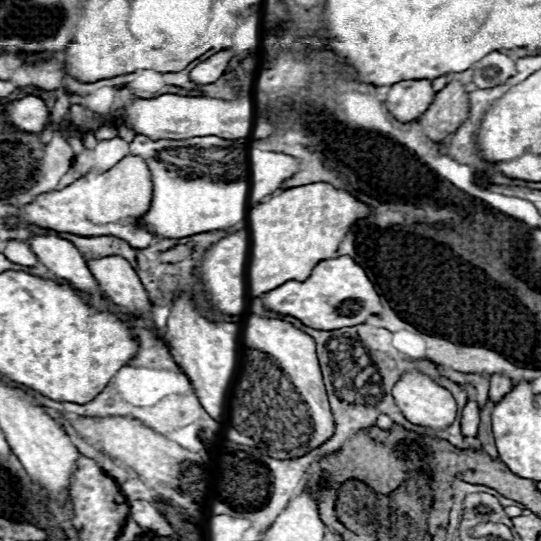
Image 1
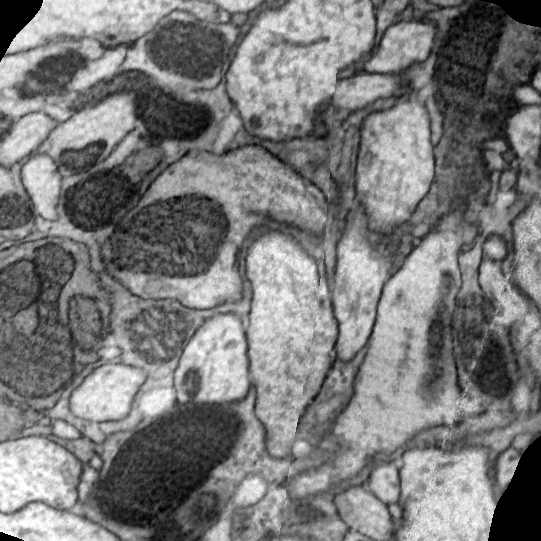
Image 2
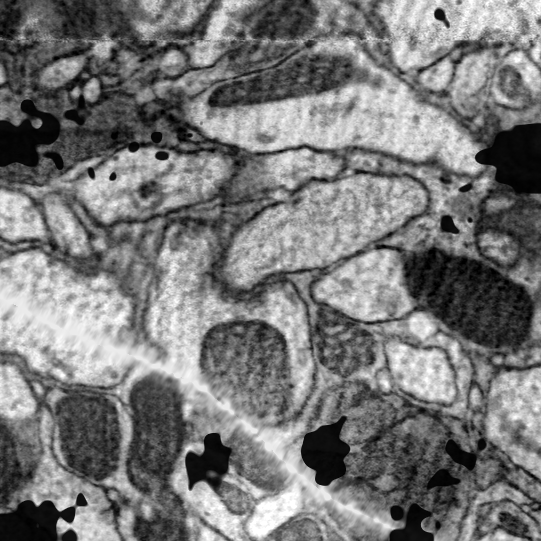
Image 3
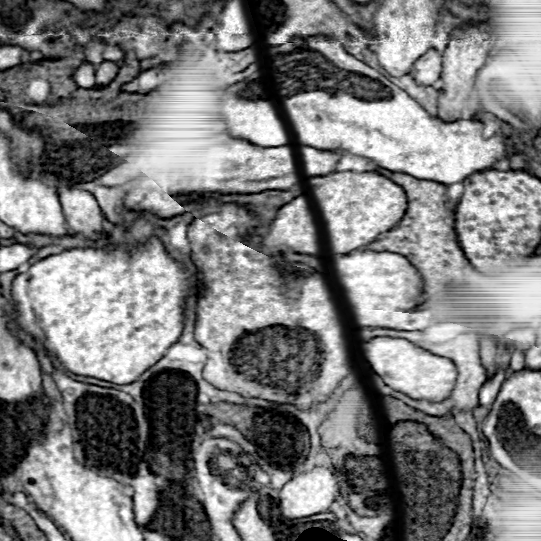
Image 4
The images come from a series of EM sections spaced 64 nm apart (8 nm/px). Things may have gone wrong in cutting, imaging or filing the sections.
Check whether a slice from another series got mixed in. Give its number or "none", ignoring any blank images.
none

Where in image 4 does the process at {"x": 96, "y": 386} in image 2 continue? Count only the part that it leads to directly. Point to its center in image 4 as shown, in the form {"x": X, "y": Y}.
{"x": 426, "y": 377}

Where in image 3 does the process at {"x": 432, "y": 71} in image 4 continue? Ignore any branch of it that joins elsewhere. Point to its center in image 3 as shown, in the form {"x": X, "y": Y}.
{"x": 435, "y": 79}

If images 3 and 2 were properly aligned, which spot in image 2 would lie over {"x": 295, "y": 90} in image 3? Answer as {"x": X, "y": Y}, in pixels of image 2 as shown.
{"x": 425, "y": 352}

